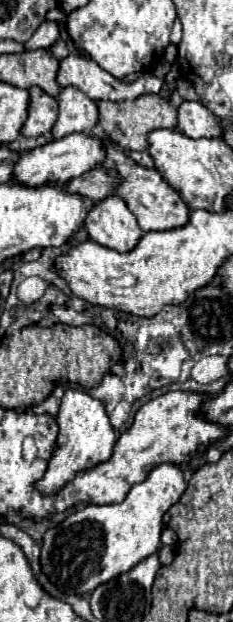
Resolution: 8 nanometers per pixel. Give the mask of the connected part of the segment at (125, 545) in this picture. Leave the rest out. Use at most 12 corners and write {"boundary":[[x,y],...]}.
{"boundary":[[161,464],[119,504],[43,534],[41,570],[91,594],[161,546],[181,468]]}

